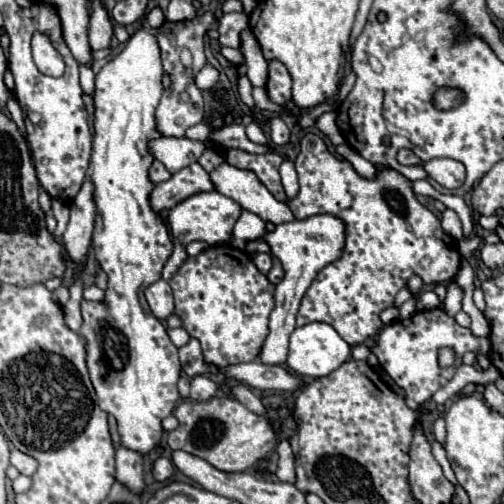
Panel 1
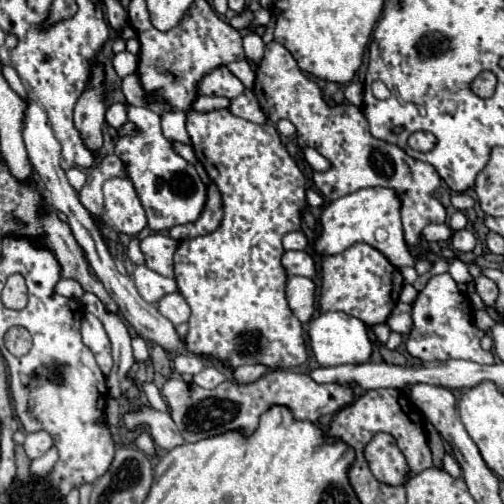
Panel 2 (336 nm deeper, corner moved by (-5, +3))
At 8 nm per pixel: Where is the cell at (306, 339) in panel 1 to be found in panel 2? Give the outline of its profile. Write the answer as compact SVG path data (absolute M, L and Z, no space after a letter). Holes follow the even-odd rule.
M340 311L316 315L310 321L308 337L310 337L310 347L322 367L346 365L346 363L360 365L360 363L366 363L374 351L374 345L366 333L366 325L360 319L346 315L346 313L340 313Z

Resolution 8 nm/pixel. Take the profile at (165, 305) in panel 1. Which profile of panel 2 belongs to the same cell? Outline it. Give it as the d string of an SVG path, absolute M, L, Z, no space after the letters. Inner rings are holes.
M138 265L138 267L134 269L134 273L132 273L132 279L134 279L134 285L136 285L138 293L140 293L142 299L146 299L148 303L158 303L164 295L174 293L174 291L178 289L174 279L162 277L162 275L158 275L156 271L148 269L146 265Z

